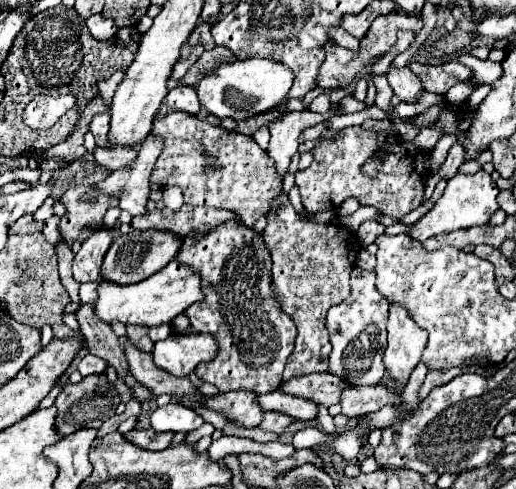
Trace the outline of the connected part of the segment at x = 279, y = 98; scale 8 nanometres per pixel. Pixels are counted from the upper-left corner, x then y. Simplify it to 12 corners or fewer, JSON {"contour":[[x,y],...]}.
{"contour":[[279,61],[225,63],[199,81],[219,119],[285,109],[293,71]]}

